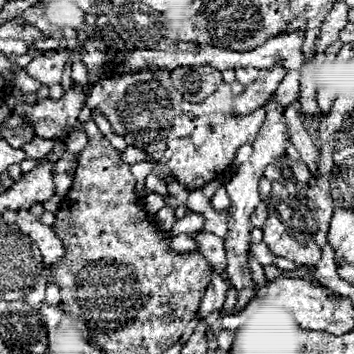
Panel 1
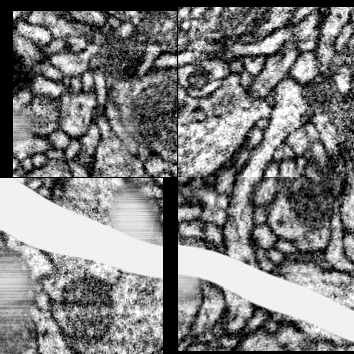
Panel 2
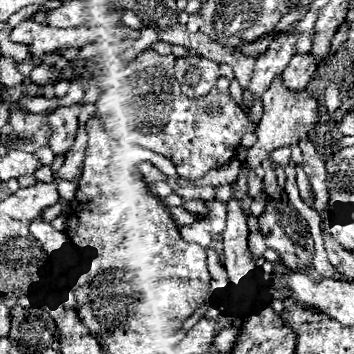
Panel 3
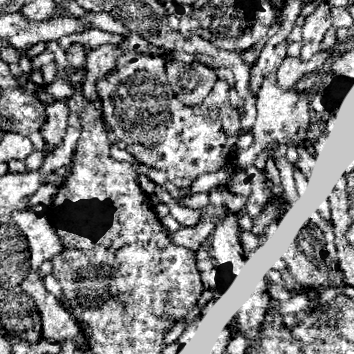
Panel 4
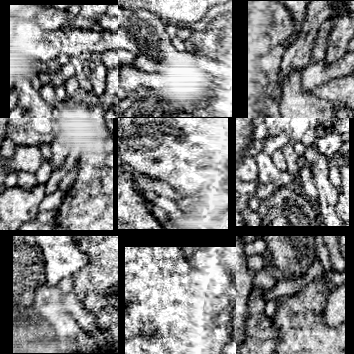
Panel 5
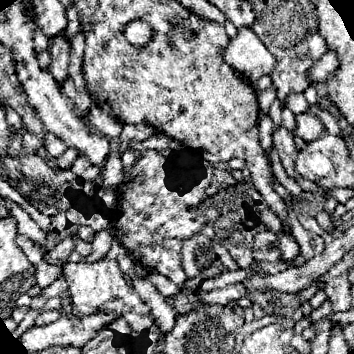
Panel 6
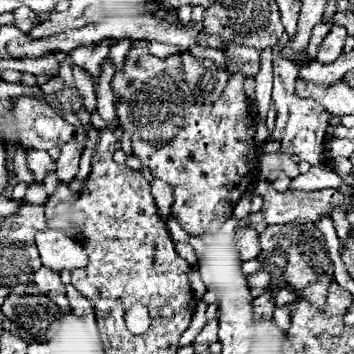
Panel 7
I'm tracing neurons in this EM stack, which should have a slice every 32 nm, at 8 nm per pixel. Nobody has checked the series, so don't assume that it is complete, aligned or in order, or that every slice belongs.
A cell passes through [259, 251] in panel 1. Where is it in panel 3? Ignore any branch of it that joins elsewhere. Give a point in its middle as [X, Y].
[257, 245]

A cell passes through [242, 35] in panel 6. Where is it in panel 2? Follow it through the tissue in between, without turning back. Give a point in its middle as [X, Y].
[41, 266]

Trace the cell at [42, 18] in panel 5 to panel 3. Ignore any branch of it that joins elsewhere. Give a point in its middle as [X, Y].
[71, 15]

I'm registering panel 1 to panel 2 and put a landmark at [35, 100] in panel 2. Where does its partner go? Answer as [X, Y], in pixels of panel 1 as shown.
[13, 112]

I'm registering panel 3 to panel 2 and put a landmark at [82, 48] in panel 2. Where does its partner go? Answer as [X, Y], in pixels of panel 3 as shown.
[70, 55]

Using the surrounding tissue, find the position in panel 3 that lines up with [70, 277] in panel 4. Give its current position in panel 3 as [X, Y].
[88, 290]

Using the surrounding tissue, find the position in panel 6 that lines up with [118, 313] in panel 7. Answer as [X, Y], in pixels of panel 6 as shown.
[162, 25]

